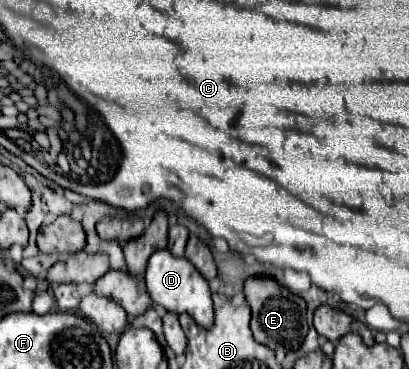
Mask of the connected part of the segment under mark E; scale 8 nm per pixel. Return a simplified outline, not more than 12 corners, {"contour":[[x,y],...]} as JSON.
{"contour":[[248,278],[254,340],[298,350],[306,302],[272,278]]}

